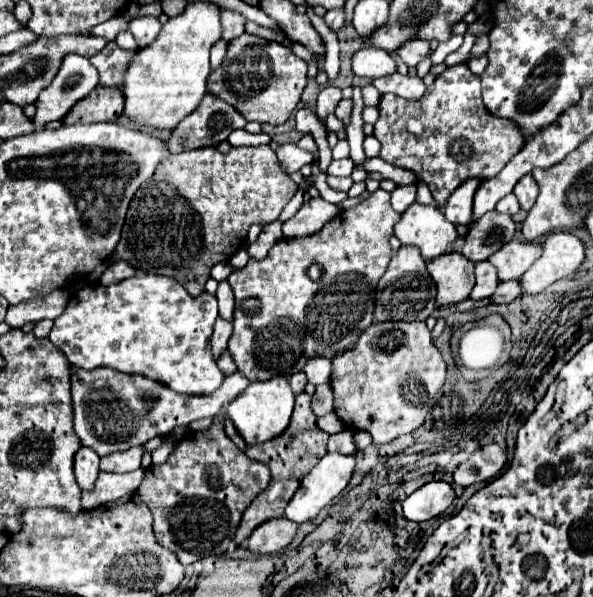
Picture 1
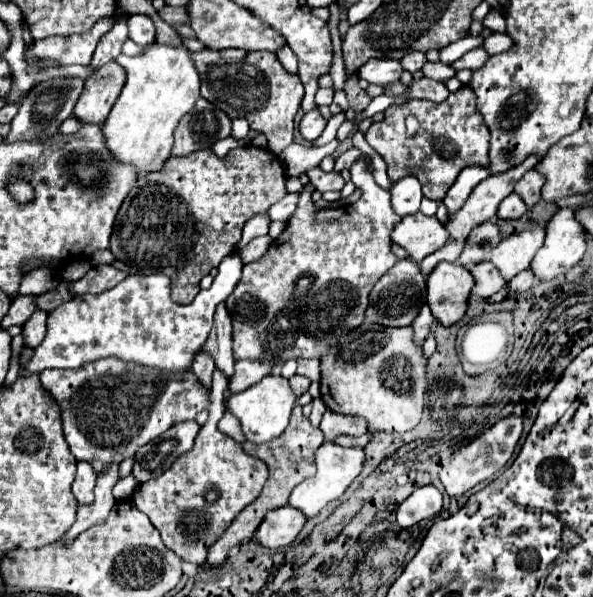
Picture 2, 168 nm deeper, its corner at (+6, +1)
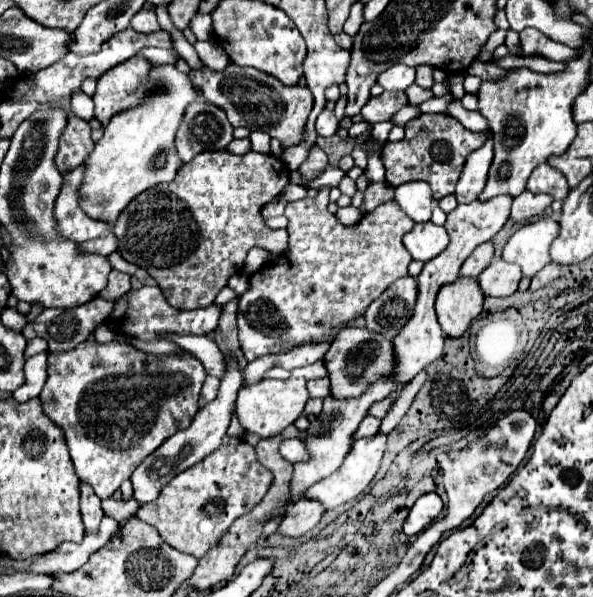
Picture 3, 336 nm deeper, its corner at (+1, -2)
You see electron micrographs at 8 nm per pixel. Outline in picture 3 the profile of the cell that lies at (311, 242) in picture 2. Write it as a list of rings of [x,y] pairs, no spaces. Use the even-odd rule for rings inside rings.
[[[322,188],[316,198],[288,202],[284,216],[288,218],[286,230],[290,240],[306,242],[306,246],[294,244],[290,252],[282,254],[274,264],[266,264],[250,278],[250,290],[240,296],[238,336],[248,362],[266,354],[290,350],[292,346],[304,344],[308,340],[316,340],[322,334],[328,334],[332,328],[360,318],[372,300],[376,300],[400,276],[408,274],[408,264],[412,258],[402,244],[402,236],[408,234],[416,222],[392,200],[368,212],[356,226],[342,226],[338,218],[328,212],[330,190]]]

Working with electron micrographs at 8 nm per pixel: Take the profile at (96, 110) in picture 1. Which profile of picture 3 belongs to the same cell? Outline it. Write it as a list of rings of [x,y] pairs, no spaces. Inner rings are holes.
[[[138,54],[108,70],[106,76],[100,76],[94,104],[96,118],[102,126],[106,126],[116,112],[136,108],[136,104],[140,104],[140,96],[144,96],[144,88],[148,88],[148,68],[152,68],[152,62]]]

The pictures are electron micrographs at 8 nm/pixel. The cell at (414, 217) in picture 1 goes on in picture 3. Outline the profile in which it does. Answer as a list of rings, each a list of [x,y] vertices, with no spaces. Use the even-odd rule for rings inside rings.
[[[432,222],[416,224],[412,232],[404,236],[404,246],[414,260],[428,262],[448,246],[448,232],[444,226],[436,226]]]

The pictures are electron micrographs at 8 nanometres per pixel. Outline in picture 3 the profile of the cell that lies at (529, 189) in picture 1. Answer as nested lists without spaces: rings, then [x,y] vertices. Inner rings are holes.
[[[540,164],[528,180],[528,190],[544,192],[544,194],[554,196],[556,200],[564,200],[570,192],[570,186],[560,170],[552,168],[548,164]]]

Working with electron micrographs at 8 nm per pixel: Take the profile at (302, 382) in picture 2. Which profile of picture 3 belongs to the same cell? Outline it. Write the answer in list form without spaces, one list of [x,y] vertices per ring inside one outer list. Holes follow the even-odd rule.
[[[328,376],[318,378],[318,380],[310,380],[308,382],[308,392],[310,392],[310,398],[326,398],[326,396],[330,396],[330,380],[328,380]]]

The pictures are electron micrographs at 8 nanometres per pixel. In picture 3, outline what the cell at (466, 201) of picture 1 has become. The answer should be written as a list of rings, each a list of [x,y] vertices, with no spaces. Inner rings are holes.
[[[488,138],[488,142],[482,148],[478,148],[476,152],[472,152],[472,156],[468,156],[464,170],[462,170],[462,176],[456,184],[456,192],[454,192],[458,204],[474,202],[476,196],[484,190],[488,168],[494,158],[492,146],[494,146],[492,138]]]

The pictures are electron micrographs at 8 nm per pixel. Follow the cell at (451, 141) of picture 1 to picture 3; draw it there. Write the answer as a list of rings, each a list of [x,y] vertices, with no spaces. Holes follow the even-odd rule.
[[[422,114],[420,118],[410,120],[404,128],[406,138],[402,142],[386,142],[382,146],[382,164],[386,168],[386,182],[396,188],[406,182],[424,180],[432,186],[436,200],[454,192],[466,156],[488,140],[488,134],[470,132],[448,114]]]

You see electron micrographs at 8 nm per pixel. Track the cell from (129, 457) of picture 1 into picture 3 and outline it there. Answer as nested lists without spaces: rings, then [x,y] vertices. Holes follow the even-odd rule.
[[[110,516],[102,518],[98,534],[86,534],[80,544],[64,542],[54,552],[48,552],[44,556],[38,556],[30,566],[30,574],[56,574],[56,572],[74,572],[82,564],[88,562],[90,554],[108,544],[110,536],[118,530],[118,522]]]

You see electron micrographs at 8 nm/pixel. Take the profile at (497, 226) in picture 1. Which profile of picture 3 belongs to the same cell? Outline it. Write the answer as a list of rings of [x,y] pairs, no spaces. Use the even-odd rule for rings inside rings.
[[[490,242],[486,244],[480,244],[468,258],[466,262],[462,264],[460,268],[460,276],[468,276],[468,278],[476,278],[494,258],[494,248]]]

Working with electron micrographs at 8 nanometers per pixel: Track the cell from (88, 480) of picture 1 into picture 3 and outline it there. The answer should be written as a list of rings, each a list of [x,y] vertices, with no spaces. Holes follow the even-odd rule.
[[[80,484],[80,514],[82,514],[82,522],[86,526],[86,532],[96,534],[104,512],[100,508],[100,498],[92,492],[92,488],[88,484]]]

